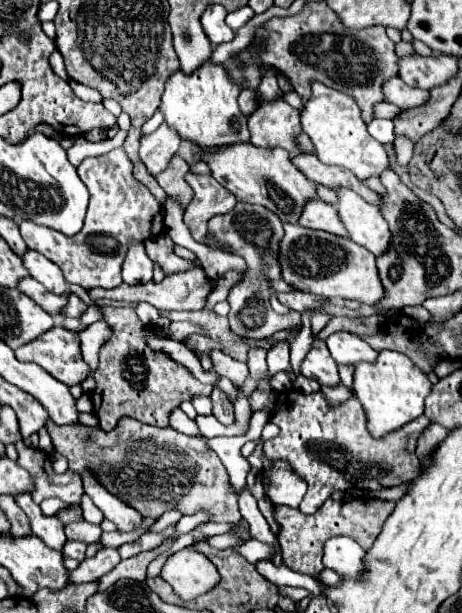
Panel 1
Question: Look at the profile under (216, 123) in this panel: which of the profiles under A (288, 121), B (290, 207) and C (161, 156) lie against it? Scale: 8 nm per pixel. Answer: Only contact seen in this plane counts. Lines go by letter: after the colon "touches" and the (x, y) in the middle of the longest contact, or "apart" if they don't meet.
A: touches (248, 129)
B: touches (220, 145)
C: touches (173, 129)

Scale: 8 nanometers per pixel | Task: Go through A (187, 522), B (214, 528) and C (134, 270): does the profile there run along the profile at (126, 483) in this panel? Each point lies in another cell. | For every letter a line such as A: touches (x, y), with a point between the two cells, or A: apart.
A: touches (199, 511)
B: touches (221, 522)
C: apart

